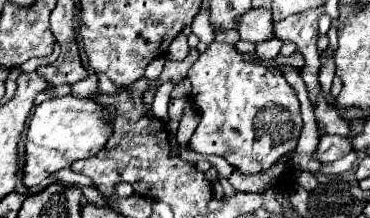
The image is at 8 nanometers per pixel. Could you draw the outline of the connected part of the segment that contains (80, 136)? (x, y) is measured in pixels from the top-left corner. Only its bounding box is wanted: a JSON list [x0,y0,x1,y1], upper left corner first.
[24,96,114,186]

